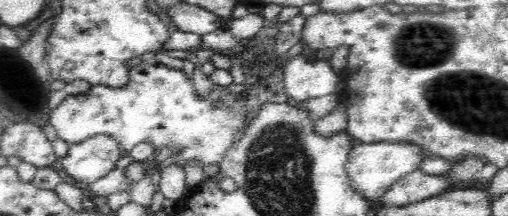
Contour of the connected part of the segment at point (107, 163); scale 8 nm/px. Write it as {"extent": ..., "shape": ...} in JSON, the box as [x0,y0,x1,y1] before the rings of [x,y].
{"extent":[61,134,123,183],"shape":[[[97,134],[70,144],[66,156],[61,157],[61,166],[77,181],[90,183],[115,169],[115,163],[123,156],[112,136]]]}

